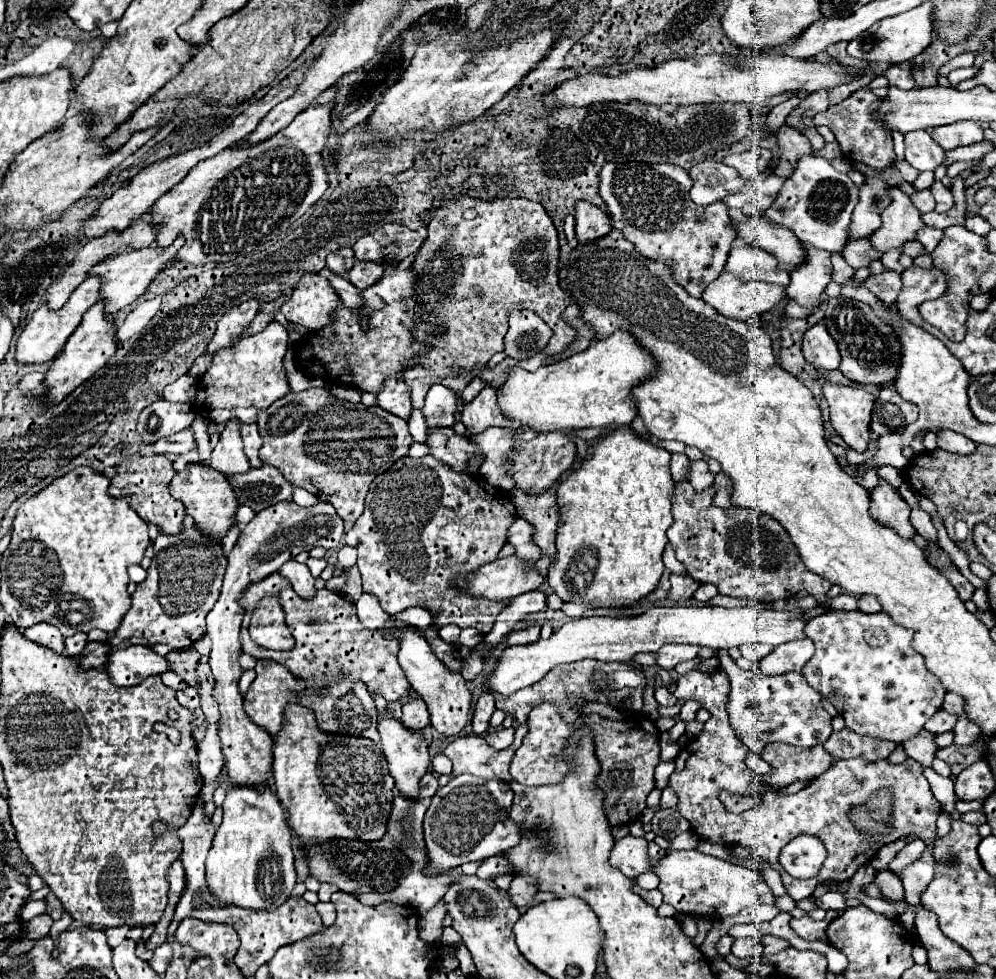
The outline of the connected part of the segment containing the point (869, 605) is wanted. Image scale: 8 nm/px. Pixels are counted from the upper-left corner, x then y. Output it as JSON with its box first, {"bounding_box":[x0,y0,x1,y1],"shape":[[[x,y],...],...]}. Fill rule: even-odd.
{"bounding_box":[857,597,881,613],"shape":[[[861,597],[857,603],[857,611],[861,613],[881,613],[881,605],[875,597]]]}

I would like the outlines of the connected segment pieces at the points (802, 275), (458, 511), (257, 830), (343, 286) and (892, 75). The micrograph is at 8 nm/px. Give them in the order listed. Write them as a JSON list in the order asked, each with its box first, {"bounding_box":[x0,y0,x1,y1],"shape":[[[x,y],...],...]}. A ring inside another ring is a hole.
[{"bounding_box":[787,247,831,311],"shape":[[[807,247],[807,257],[801,267],[791,273],[791,283],[787,287],[787,297],[797,301],[801,307],[813,311],[823,299],[825,287],[831,283],[831,253],[823,249]]]},{"bounding_box":[345,455,517,629],"shape":[[[433,455],[421,459],[401,457],[371,483],[365,511],[353,529],[345,533],[345,543],[355,545],[359,551],[357,565],[363,577],[363,591],[377,595],[389,615],[405,609],[403,589],[399,587],[407,587],[407,605],[415,607],[421,601],[433,613],[437,629],[441,629],[439,611],[433,611],[441,607],[435,601],[453,601],[453,617],[485,609],[495,609],[497,613],[507,605],[507,601],[497,603],[459,591],[457,577],[467,577],[481,565],[495,561],[507,543],[507,529],[515,519],[517,511],[511,495],[501,493],[483,477],[455,473]],[[391,541],[405,541],[405,551],[401,545],[389,545]],[[377,561],[385,561],[379,565],[385,565],[383,571],[389,571],[379,579]],[[383,579],[385,585],[379,583]]]},{"bounding_box":[207,787,295,911],"shape":[[[229,787],[223,823],[207,855],[207,887],[221,907],[237,905],[251,911],[275,911],[291,897],[295,887],[291,829],[271,789],[261,793],[249,787]]]},{"bounding_box":[329,277,363,311],"shape":[[[331,277],[329,283],[333,285],[333,289],[337,291],[337,295],[343,301],[343,307],[351,309],[351,311],[361,311],[363,309],[363,299],[361,299],[361,291],[351,285],[351,281],[347,281],[345,277]]]},{"bounding_box":[883,65,915,89],"shape":[[[893,65],[889,69],[885,69],[883,73],[889,79],[889,85],[899,87],[899,89],[913,89],[915,87],[915,79],[911,75],[909,69],[901,69],[901,65]]]}]

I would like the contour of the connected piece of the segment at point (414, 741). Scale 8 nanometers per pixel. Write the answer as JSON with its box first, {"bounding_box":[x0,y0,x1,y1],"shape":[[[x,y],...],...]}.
{"bounding_box":[379,713,431,799],"shape":[[[387,713],[379,715],[379,735],[381,735],[381,749],[387,757],[389,773],[395,779],[395,787],[399,795],[407,799],[419,799],[419,781],[427,773],[427,767],[431,763],[427,741],[423,739],[421,733],[409,733],[409,729],[399,725],[399,721]]]}

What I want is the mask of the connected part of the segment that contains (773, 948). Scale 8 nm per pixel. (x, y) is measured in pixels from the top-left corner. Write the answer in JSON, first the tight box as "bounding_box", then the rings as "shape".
{"bounding_box":[763,935,789,955],"shape":[[[767,935],[767,937],[763,937],[763,945],[765,945],[765,955],[771,955],[771,953],[777,953],[781,949],[787,949],[789,941],[773,937],[773,935]]]}

